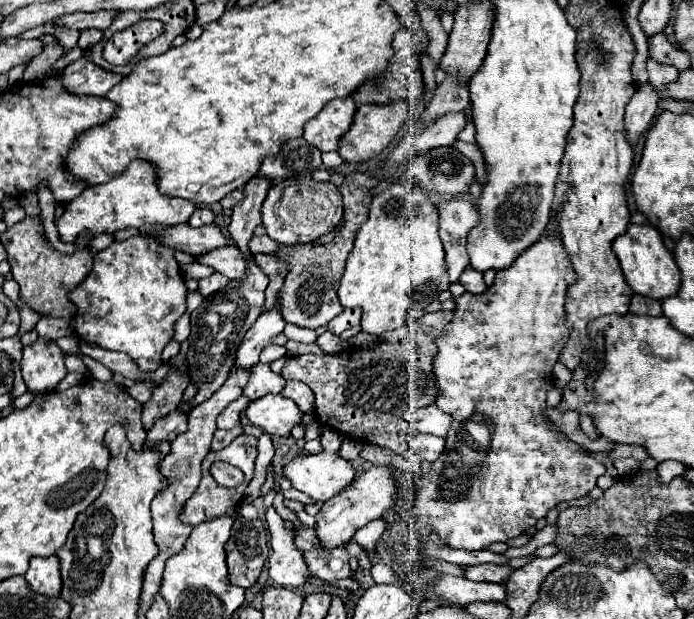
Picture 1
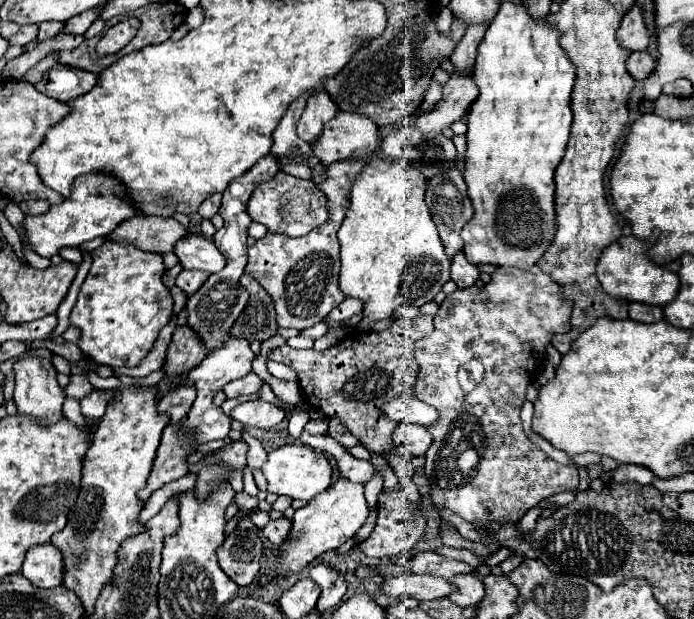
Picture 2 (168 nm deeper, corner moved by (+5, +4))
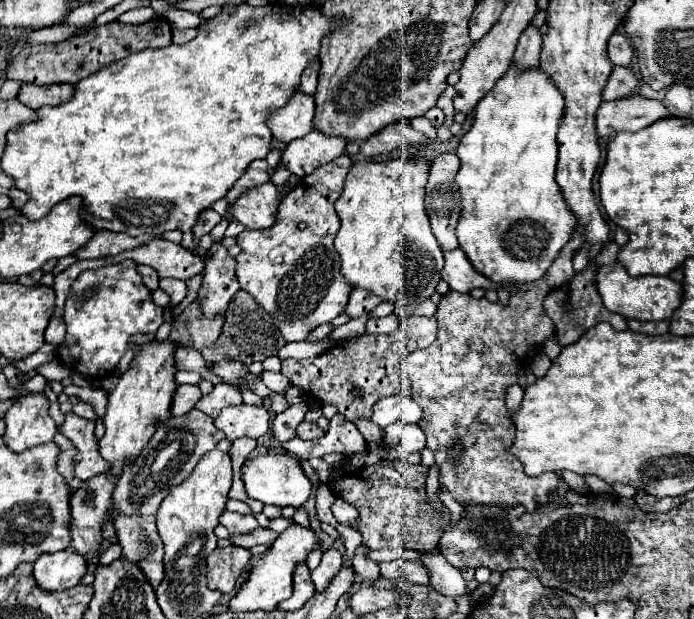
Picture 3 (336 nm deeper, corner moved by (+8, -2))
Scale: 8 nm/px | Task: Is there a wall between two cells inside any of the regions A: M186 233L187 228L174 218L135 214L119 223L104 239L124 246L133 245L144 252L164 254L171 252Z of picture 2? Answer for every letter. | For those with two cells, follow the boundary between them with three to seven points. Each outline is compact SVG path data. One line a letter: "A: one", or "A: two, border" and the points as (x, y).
A: one

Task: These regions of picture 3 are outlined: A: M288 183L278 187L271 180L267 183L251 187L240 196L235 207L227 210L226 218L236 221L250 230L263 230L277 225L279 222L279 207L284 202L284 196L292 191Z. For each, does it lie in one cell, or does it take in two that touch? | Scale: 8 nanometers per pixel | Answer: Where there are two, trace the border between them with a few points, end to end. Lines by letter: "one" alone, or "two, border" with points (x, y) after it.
A: one

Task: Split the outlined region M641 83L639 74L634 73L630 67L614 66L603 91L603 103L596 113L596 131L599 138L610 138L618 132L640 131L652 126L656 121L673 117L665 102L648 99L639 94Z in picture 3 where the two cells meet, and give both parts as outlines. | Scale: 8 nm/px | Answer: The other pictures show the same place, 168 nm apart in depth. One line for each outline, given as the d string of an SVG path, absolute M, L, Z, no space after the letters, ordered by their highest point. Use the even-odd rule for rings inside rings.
M614 66L603 91L603 100L613 101L632 95L638 91L641 83L639 74L634 73L630 67Z
M637 91L613 101L603 100L596 113L596 131L599 138L610 138L618 132L646 129L670 117L673 114L665 102L648 99Z

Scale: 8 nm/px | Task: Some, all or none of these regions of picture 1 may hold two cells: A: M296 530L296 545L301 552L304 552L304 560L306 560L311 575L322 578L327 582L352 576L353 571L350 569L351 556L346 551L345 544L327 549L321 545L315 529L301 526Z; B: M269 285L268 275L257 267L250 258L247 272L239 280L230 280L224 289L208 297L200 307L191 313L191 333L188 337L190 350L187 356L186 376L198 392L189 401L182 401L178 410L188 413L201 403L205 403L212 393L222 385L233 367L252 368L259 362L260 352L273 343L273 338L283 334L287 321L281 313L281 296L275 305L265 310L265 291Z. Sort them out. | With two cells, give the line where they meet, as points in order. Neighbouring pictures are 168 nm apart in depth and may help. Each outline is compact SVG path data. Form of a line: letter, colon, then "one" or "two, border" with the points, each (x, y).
A: one
B: two, border (264, 309), (245, 332), (235, 353), (235, 366)

